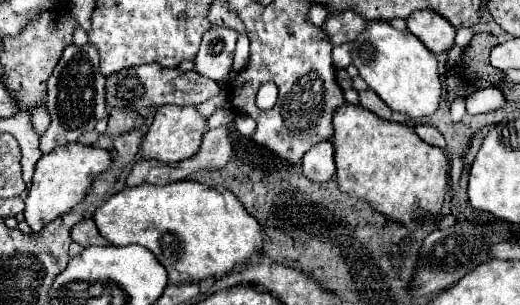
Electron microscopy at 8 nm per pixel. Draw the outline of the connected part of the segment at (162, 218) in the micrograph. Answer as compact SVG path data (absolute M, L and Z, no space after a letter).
M194 181L124 189L96 209L94 223L112 245L142 245L150 249L168 271L168 285L200 283L210 277L230 275L238 265L248 265L250 257L262 253L262 245L268 241L260 223L246 213L234 193L220 185L210 187Z

